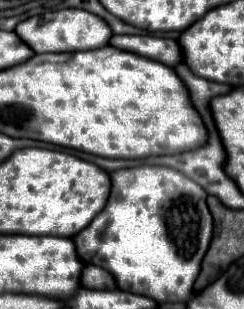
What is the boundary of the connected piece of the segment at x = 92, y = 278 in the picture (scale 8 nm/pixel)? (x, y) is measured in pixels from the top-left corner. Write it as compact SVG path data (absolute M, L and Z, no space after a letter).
M84 266L84 274L80 274L80 284L84 288L116 288L112 274L96 266Z

